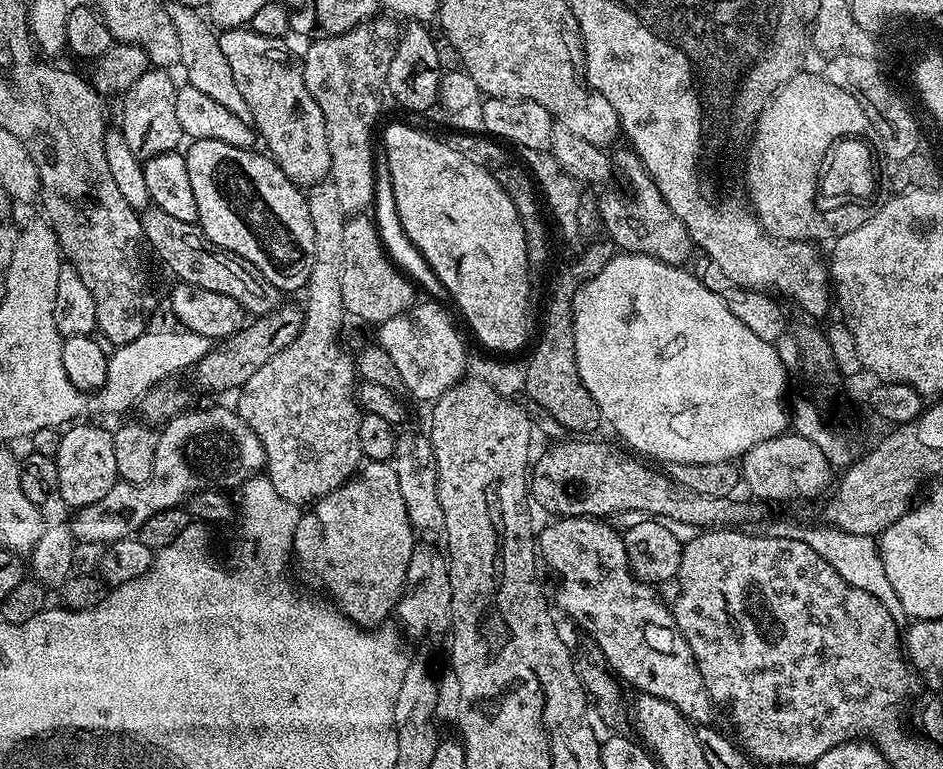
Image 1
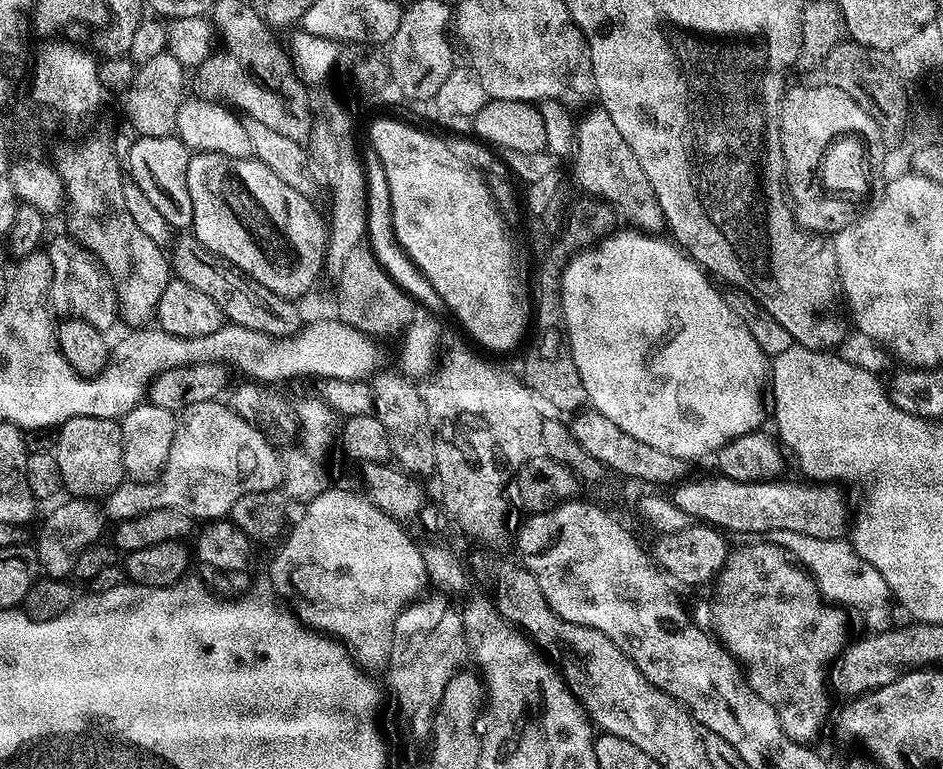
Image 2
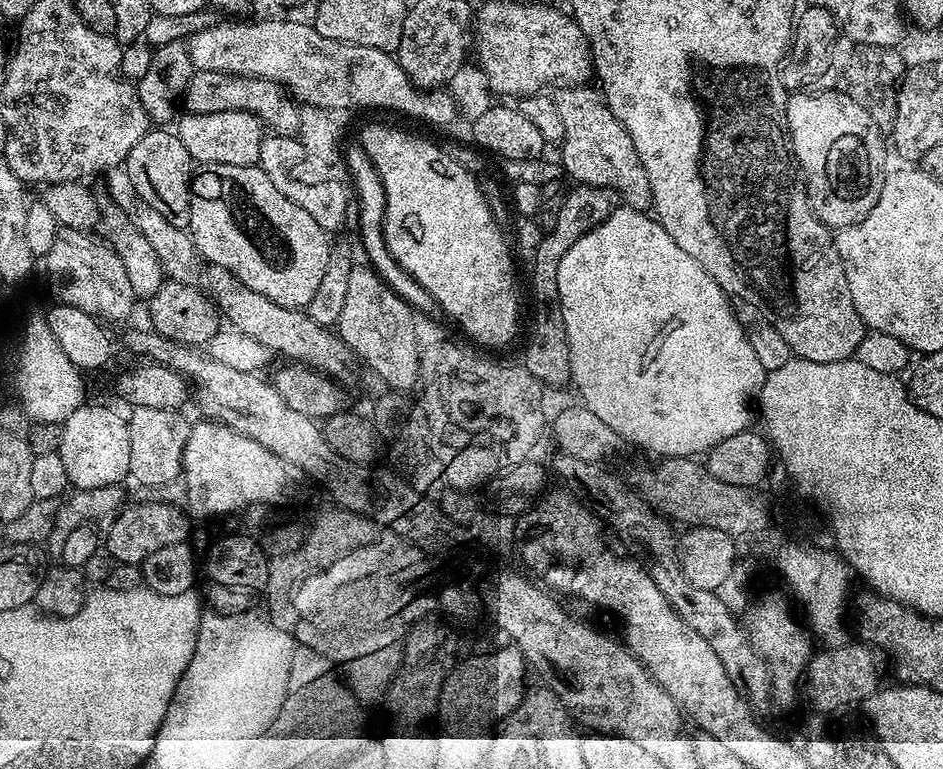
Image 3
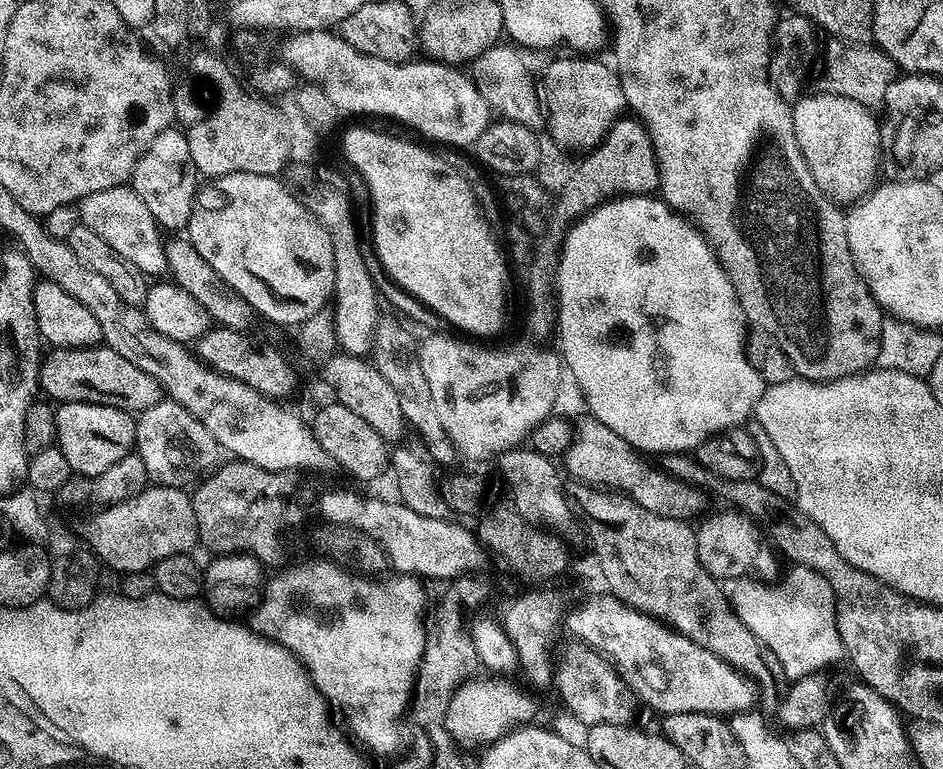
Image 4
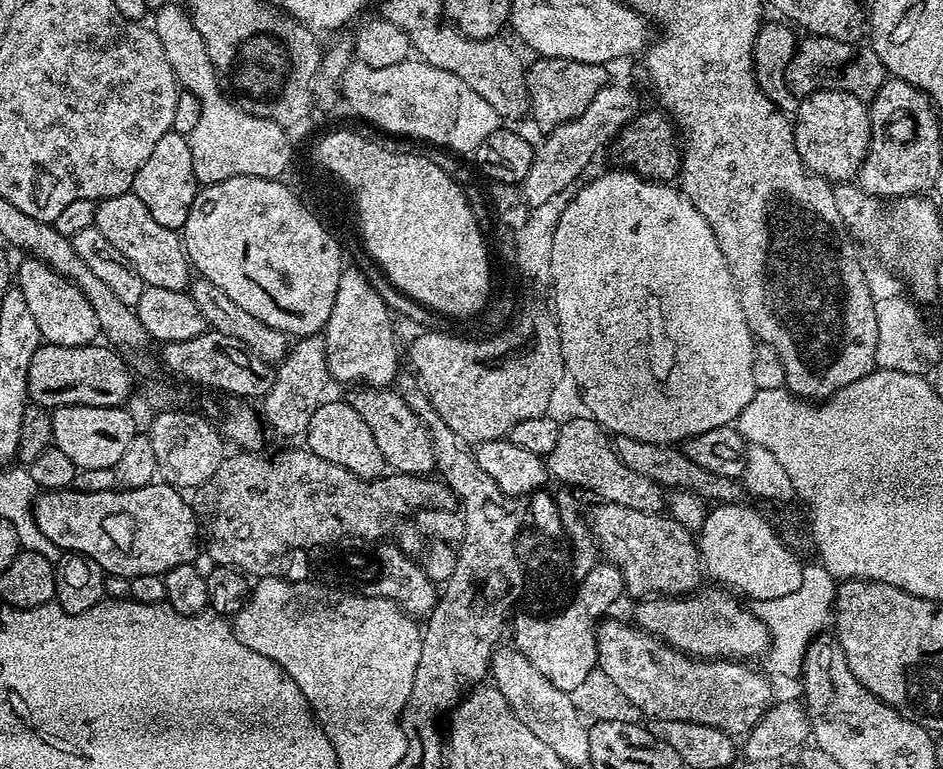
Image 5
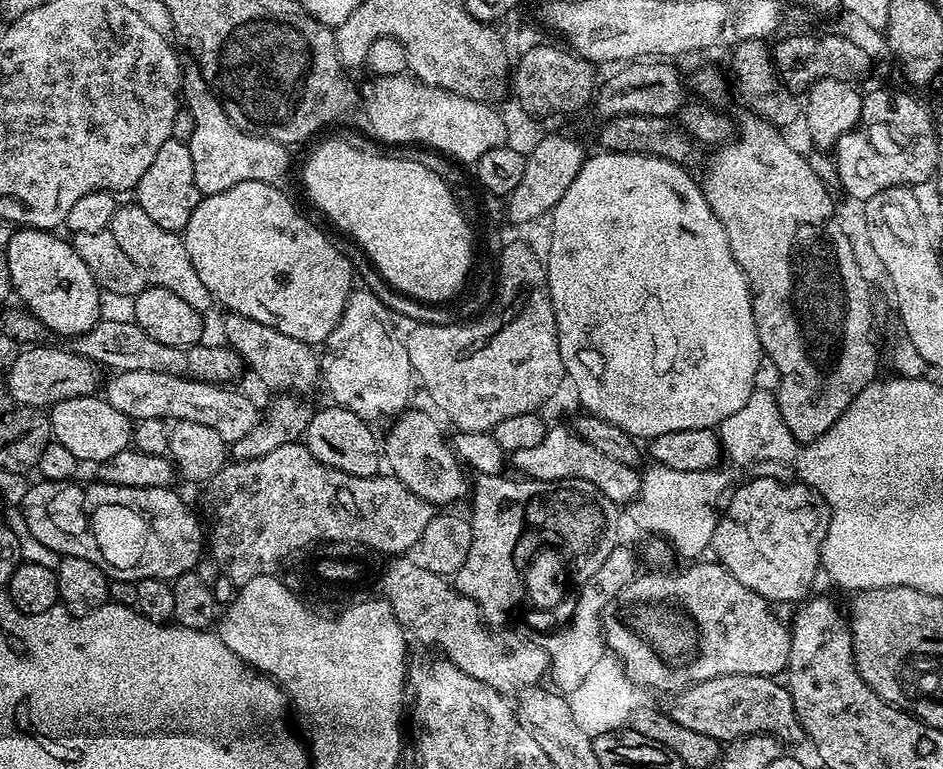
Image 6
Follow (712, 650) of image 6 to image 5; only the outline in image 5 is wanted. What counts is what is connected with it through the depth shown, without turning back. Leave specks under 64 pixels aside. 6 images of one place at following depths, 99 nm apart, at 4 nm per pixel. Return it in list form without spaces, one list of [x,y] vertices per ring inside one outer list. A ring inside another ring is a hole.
[[[720,586],[712,587],[716,588],[701,587],[691,594],[675,598],[641,599],[637,603],[640,605],[636,608],[634,623],[677,652],[693,658],[744,662],[749,659],[747,656],[763,657],[769,649],[766,626],[751,607],[743,608],[731,591]]]

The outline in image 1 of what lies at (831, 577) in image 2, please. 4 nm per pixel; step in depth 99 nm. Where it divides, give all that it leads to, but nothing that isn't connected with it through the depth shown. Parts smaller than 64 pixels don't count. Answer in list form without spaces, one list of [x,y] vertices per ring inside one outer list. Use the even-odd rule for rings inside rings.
[[[776,522],[764,528],[765,535],[770,537],[790,537],[795,540],[803,540],[816,554],[819,554],[838,572],[839,576],[846,580],[848,585],[857,586],[868,594],[873,594],[883,604],[883,608],[891,614],[891,618],[898,626],[905,625],[908,617],[902,608],[902,602],[894,593],[894,588],[886,576],[885,566],[882,564],[879,543],[870,535],[850,534],[848,531],[840,531],[832,525],[818,524],[818,526],[806,526],[802,530],[788,522]]]

